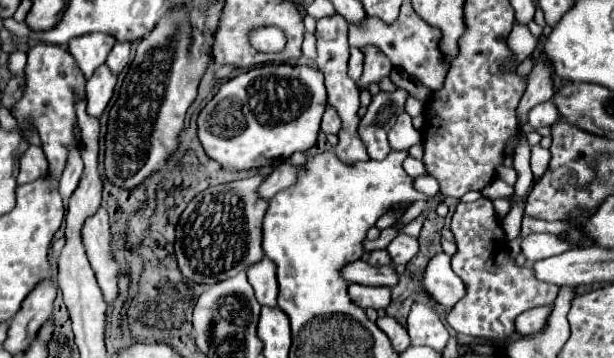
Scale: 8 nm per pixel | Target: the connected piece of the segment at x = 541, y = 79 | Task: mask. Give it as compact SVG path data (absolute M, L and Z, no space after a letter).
M540 60L538 64L534 64L534 68L530 70L528 78L526 78L526 92L520 100L518 106L518 118L522 122L528 120L528 110L532 106L536 106L536 102L546 102L554 96L554 80L552 80L552 66L544 60Z

